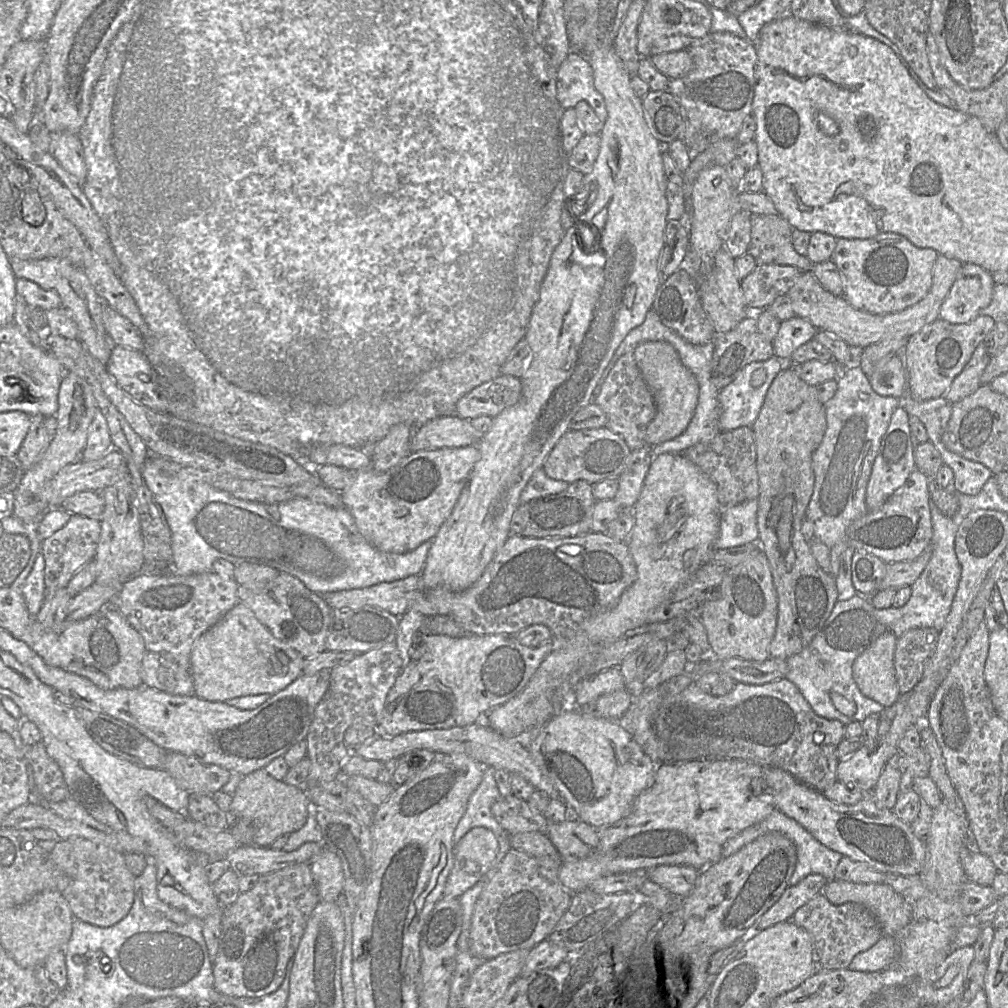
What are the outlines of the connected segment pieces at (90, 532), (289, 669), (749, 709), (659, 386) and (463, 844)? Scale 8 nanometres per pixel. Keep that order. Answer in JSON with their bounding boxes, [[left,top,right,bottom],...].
[[40,513,101,599],[190,601,303,702],[652,677,845,793],[634,342,699,447],[443,827,499,898]]

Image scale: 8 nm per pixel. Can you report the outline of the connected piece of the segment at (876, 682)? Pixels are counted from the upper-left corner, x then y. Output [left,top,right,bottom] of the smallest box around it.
[852,632,900,707]

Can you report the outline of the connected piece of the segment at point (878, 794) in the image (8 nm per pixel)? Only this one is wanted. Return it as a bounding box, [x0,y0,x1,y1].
[872,751,900,810]

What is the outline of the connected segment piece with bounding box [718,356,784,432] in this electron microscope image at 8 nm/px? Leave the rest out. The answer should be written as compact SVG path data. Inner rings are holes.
M773 356L766 361L752 362L746 365L729 385L720 390L718 400L720 404L719 428L721 432L730 431L740 427L752 428L763 406L766 393L777 374L784 368L784 362ZM758 370L766 371L766 380L758 388L751 385L752 374Z

